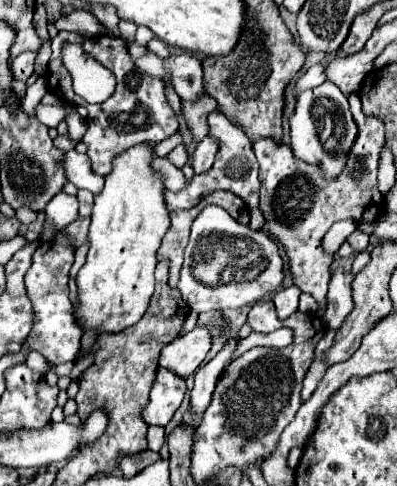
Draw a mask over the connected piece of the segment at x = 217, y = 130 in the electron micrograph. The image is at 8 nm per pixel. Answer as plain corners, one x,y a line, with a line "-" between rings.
212,111
212,113
208,115
208,125
210,125
210,135
214,135
214,137
220,141
220,151
218,151
216,163
212,165
210,171
206,171
206,173
202,173
202,175
196,175
194,179
190,179
188,189
178,191
178,193
166,191
168,209
170,209
170,211
190,209
190,207
198,205
204,195
208,195
208,193
212,193
212,191
218,191
218,189
222,189
222,191
232,191
234,195
238,195
238,197
248,205
248,209
258,207
258,189
260,189
258,161
256,161
256,157
254,157
250,139
244,135
244,131
236,129
236,127
234,127
222,113
218,113
218,111

